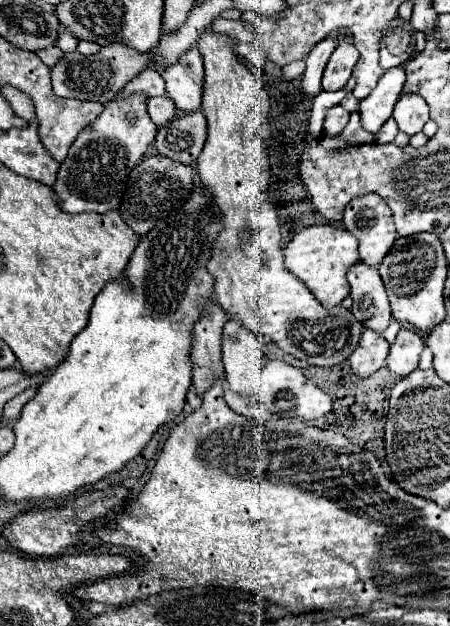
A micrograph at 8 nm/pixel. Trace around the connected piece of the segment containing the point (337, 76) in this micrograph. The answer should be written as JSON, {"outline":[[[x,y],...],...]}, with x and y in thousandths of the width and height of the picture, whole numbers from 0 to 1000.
{"outline":[[[758,64],[753,77],[744,77],[736,96],[727,99],[718,134],[713,134],[718,144],[758,144],[780,125],[780,115],[793,96],[798,96],[793,77],[776,64]]]}

